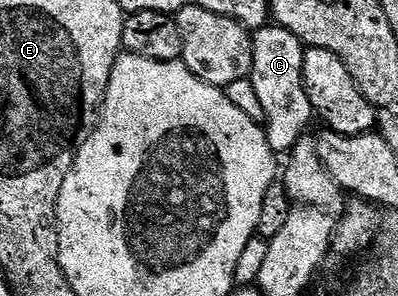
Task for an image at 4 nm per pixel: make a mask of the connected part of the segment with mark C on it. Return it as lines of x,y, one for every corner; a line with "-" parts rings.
276,25
256,28
252,36
253,71
250,79
255,87
255,93
258,94
259,103
264,109
268,144
271,145
274,154
285,155
306,136
305,129
315,117
303,81
303,57
306,48
301,39

